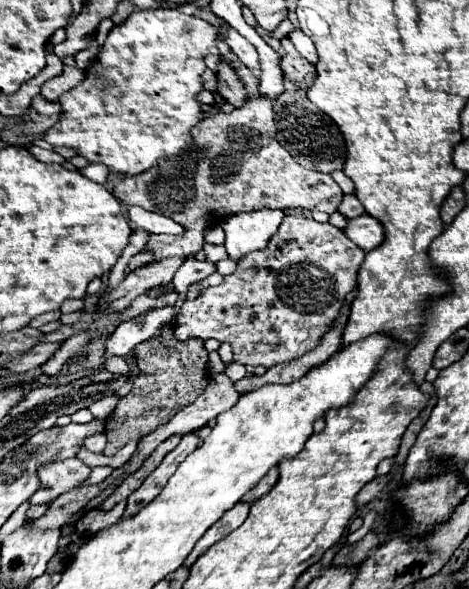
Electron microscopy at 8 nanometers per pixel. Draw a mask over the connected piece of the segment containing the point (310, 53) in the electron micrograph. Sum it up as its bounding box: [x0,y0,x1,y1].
[288,31,318,63]

